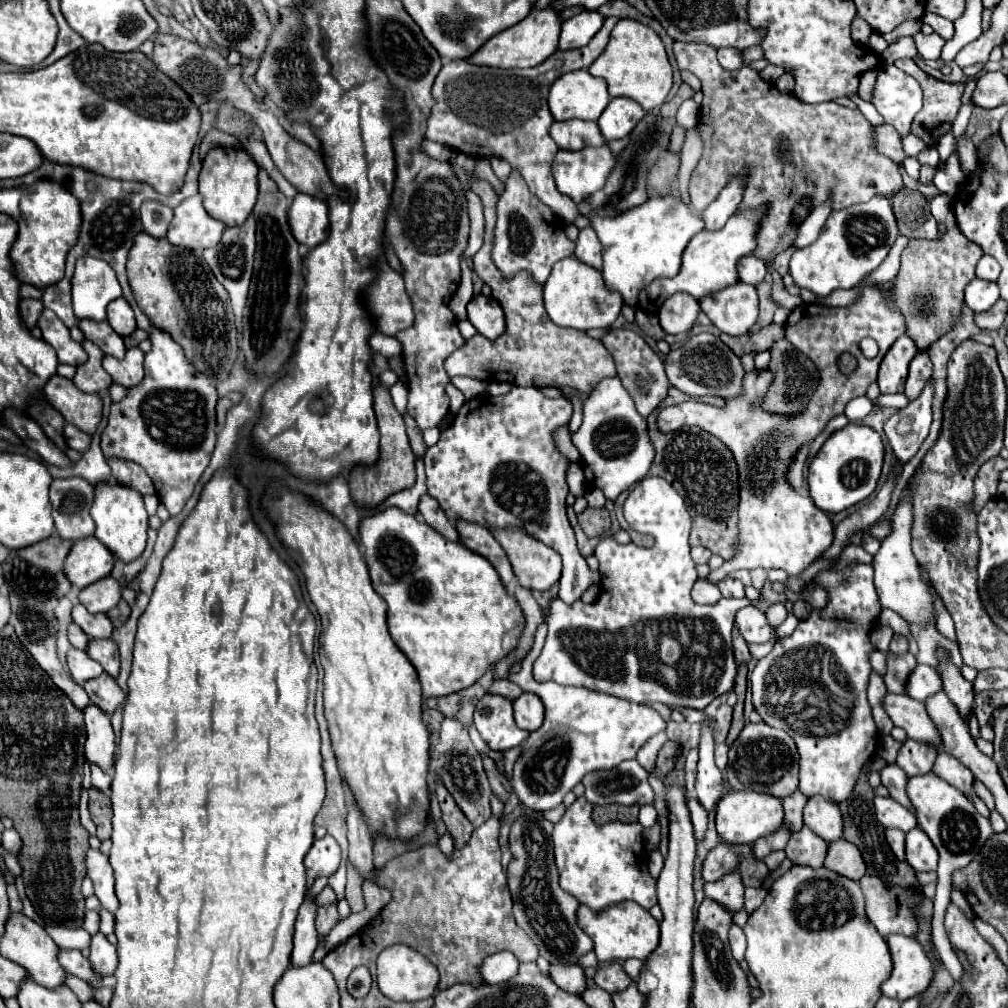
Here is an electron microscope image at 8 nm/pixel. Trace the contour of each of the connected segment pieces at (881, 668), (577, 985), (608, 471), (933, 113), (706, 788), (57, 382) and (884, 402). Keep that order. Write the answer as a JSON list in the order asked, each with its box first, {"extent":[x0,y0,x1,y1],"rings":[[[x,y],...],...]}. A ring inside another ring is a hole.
[{"extent":[871,651,887,677],"rings":[[[875,651],[875,655],[871,655],[871,667],[883,677],[887,673],[887,655],[881,651]]]},{"extent":[551,965,585,995],"rings":[[[551,965],[551,977],[563,991],[575,995],[583,995],[585,991],[583,969],[577,965]]]},{"extent":[573,379,655,501],"rings":[[[619,379],[601,381],[595,393],[587,397],[583,405],[583,423],[579,431],[573,433],[573,445],[583,457],[587,485],[601,489],[611,501],[647,475],[655,453],[647,431],[647,419],[637,413],[633,399],[621,387]]]},{"extent":[895,59,965,147],"rings":[[[897,59],[895,67],[913,75],[923,89],[923,109],[915,115],[913,127],[921,127],[927,133],[933,133],[933,141],[925,141],[929,147],[933,147],[939,141],[939,137],[949,131],[937,127],[951,127],[951,123],[955,121],[961,107],[961,95],[965,91],[965,85],[939,81],[921,71],[913,59]]]},{"extent":[695,729,723,811],"rings":[[[703,729],[699,745],[699,771],[695,785],[701,785],[701,793],[697,793],[697,799],[703,803],[707,811],[711,811],[723,791],[723,773],[713,761],[713,735],[709,729]]]},{"extent":[45,375,103,435],"rings":[[[53,375],[45,385],[45,395],[49,405],[53,405],[67,423],[93,435],[103,417],[103,403],[99,395],[89,395],[73,385],[71,379]]]},{"extent":[875,393,909,409],"rings":[[[905,393],[881,395],[881,397],[875,401],[875,405],[879,405],[879,407],[897,407],[897,409],[903,409],[907,403],[909,403],[909,399],[907,399]]]}]

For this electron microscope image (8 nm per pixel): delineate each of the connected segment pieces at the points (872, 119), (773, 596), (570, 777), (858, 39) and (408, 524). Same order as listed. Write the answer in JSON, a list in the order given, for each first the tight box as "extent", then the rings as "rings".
[{"extent":[847,93,885,125],"rings":[[[851,93],[851,95],[847,95],[855,105],[857,105],[858,109],[863,113],[864,117],[873,125],[881,125],[885,123],[883,117],[879,115],[878,111],[876,110],[875,106],[870,103],[866,102],[857,93]]]},{"extent":[751,580,786,613],"rings":[[[768,580],[766,581],[763,589],[760,591],[760,597],[757,600],[751,601],[753,606],[757,607],[764,613],[767,611],[770,605],[778,602],[784,604],[786,602],[786,595],[784,593],[776,593],[772,589],[772,586],[770,585]]]},{"extent":[509,623,667,811],"rings":[[[543,623],[537,629],[527,659],[521,663],[521,671],[509,677],[509,681],[517,683],[523,691],[539,695],[545,705],[545,721],[525,741],[525,751],[517,759],[511,777],[513,793],[529,811],[549,811],[557,807],[565,793],[571,791],[587,773],[613,769],[627,759],[635,759],[643,743],[665,731],[667,725],[653,707],[641,703],[631,703],[585,687],[565,687],[553,681],[537,683],[533,679],[532,665],[542,651],[546,635],[547,625]]]},{"extent":[851,17,873,45],"rings":[[[855,17],[851,23],[851,37],[855,43],[859,45],[869,45],[869,37],[871,37],[873,29],[867,25],[867,21],[863,21],[861,17]]]},{"extent":[359,507,525,697],"rings":[[[393,507],[373,517],[365,517],[359,535],[373,589],[387,603],[391,639],[417,669],[423,697],[441,697],[471,687],[489,667],[497,665],[517,647],[525,629],[525,613],[521,613],[521,605],[509,595],[497,571],[485,557],[473,553],[465,545],[445,541],[445,537],[425,521]]]}]

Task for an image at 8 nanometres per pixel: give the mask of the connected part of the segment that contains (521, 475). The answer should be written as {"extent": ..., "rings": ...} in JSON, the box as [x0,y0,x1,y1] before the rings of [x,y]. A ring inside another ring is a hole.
{"extent":[423,387,601,605],"rings":[[[513,387],[507,395],[499,395],[499,397],[493,397],[493,395],[485,393],[485,395],[475,397],[475,399],[465,401],[465,405],[463,405],[463,407],[459,409],[459,413],[453,417],[451,425],[441,433],[439,441],[437,441],[433,447],[429,447],[427,453],[425,453],[425,457],[423,457],[423,461],[425,461],[425,471],[427,471],[427,489],[429,489],[429,495],[439,501],[441,509],[445,511],[445,515],[447,515],[451,521],[463,519],[463,521],[467,521],[467,523],[477,523],[477,525],[481,525],[481,527],[485,527],[485,529],[513,529],[513,527],[517,529],[517,527],[521,527],[521,529],[525,529],[531,537],[543,541],[545,545],[549,545],[551,549],[555,549],[555,551],[561,555],[561,559],[563,559],[563,579],[559,581],[559,599],[565,601],[567,605],[573,605],[575,601],[579,601],[581,595],[583,595],[583,591],[585,591],[591,583],[599,583],[599,579],[601,579],[599,573],[589,573],[589,567],[585,565],[583,555],[577,551],[575,533],[573,533],[573,527],[571,527],[571,523],[569,523],[569,519],[567,519],[565,497],[567,497],[567,493],[569,493],[569,485],[567,485],[569,459],[559,453],[559,449],[557,449],[557,445],[555,445],[555,431],[557,431],[559,427],[565,427],[565,425],[569,423],[571,413],[573,413],[573,405],[571,405],[565,397],[561,397],[561,399],[549,399],[549,397],[545,397],[537,387]]]}

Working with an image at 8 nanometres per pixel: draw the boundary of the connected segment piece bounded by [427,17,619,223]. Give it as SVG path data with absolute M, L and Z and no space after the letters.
M607 17L603 27L593 35L593 39L579 49L555 51L547 61L531 69L495 69L473 65L465 59L447 61L433 85L435 107L427 125L427 139L439 141L441 145L455 147L459 153L467 153L475 159L481 157L501 157L509 165L523 173L531 193L535 193L545 205L553 209L563 221L573 223L579 217L579 209L571 197L557 191L551 165L559 147L551 139L549 129L553 125L553 115L547 107L547 97L551 85L569 71L589 69L589 65L601 55L609 41L609 33L619 17Z

